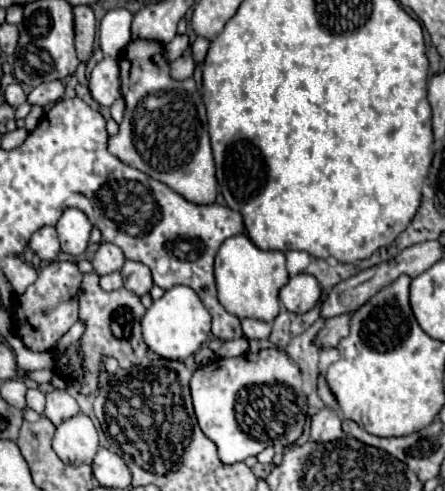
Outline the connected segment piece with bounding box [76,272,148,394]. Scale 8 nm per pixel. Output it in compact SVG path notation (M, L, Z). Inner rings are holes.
M94 272L84 276L78 298L80 298L80 320L86 322L86 332L82 336L82 346L80 346L80 354L84 358L86 374L76 378L76 380L82 382L82 394L92 394L92 392L96 392L98 362L100 362L102 356L116 358L120 366L140 364L142 358L146 356L148 346L144 344L142 330L140 330L140 318L144 316L146 308L142 306L140 298L126 288L104 292L98 286L98 274L94 274ZM112 316L114 316L114 332L110 330Z

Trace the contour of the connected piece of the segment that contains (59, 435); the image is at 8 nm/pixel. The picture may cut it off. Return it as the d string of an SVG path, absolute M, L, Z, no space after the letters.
M78 412L56 426L52 448L66 464L90 464L98 452L98 432L90 416Z

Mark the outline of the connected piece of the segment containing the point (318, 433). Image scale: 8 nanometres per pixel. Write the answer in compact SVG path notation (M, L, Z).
M322 408L318 414L312 416L312 438L316 442L330 442L340 440L344 436L340 428L340 418L334 410Z

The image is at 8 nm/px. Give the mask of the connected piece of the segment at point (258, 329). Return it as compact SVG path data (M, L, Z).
M244 318L244 320L242 320L242 330L244 330L244 336L246 336L246 338L262 340L262 338L268 338L268 336L270 336L272 324L266 324L266 322L262 322L262 320Z

